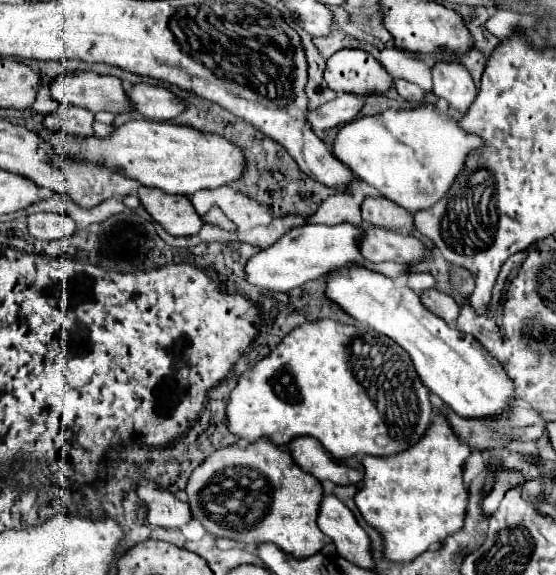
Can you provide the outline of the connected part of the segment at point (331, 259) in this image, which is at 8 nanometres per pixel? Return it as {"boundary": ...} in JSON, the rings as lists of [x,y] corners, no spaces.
{"boundary":[[[308,223],[302,227],[296,227],[288,233],[284,233],[268,249],[250,257],[250,261],[244,267],[246,281],[264,291],[278,293],[278,291],[296,289],[310,279],[324,277],[326,273],[330,273],[334,269],[344,269],[350,263],[368,265],[364,261],[364,257],[360,255],[360,249],[356,243],[360,233],[362,233],[362,229],[358,229],[350,223],[340,223],[340,225],[310,225]]]}

